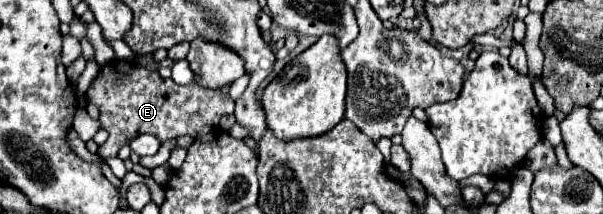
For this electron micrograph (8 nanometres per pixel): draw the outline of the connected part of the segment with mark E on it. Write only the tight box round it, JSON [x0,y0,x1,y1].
[87,60,233,156]

